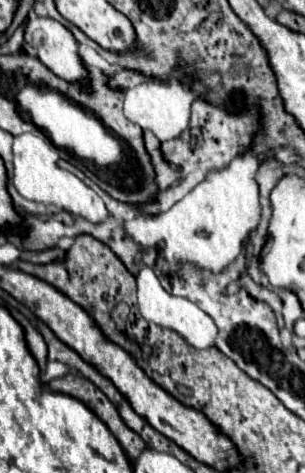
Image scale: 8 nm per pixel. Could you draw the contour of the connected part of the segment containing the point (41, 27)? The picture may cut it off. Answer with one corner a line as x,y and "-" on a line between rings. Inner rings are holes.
48,17
30,19
24,39
26,47
34,49
54,75
68,83
82,83
82,91
90,91
86,87
86,67
82,67
82,57
78,55
78,41
62,23

